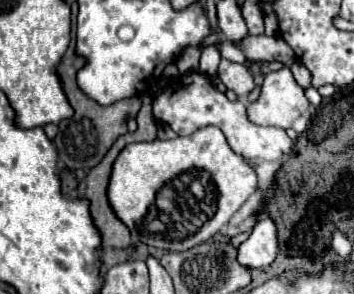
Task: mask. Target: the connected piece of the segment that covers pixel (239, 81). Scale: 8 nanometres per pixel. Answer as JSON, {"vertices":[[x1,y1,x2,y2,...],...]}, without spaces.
{"vertices":[[221,59,217,73,219,73,219,79,223,81,223,85,227,89,235,91,239,97,247,97,251,93,251,89,255,87,251,71,239,63,231,63,227,59]]}

